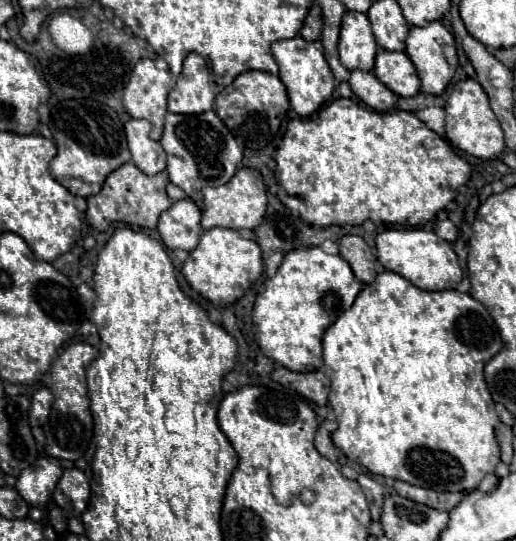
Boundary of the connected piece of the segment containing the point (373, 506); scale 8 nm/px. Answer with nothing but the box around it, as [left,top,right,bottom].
[357,474,385,520]

